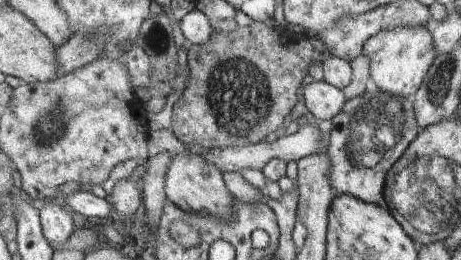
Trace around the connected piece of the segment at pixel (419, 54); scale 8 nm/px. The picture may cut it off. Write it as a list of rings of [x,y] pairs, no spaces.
[[[418,26],[397,27],[381,31],[368,40],[364,54],[370,58],[372,78],[376,86],[394,96],[409,99],[408,104],[415,106],[415,94],[421,88],[421,84],[439,52],[432,30]]]

